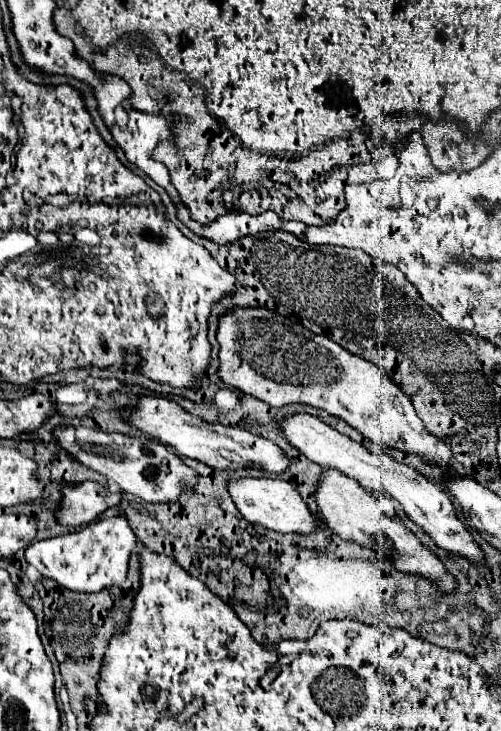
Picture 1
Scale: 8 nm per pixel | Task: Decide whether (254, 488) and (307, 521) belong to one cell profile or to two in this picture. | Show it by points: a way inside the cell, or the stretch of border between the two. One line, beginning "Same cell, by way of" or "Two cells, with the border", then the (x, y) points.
Same cell, by way of (282, 505)

